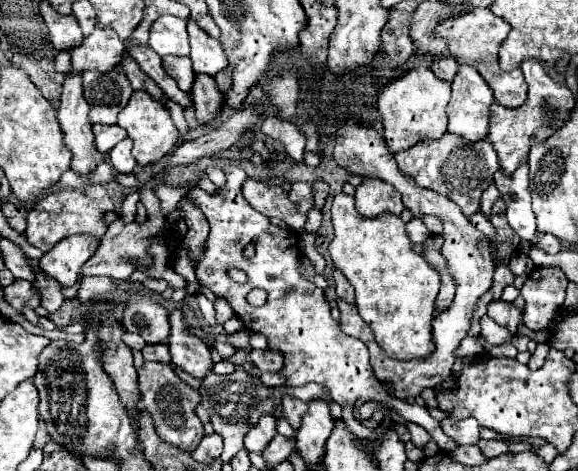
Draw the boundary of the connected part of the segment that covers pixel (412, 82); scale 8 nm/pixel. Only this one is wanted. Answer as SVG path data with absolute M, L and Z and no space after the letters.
M427 65L407 69L401 77L385 83L377 95L375 109L383 117L385 141L391 153L399 153L425 137L439 139L447 131L447 101L451 83L439 79Z

